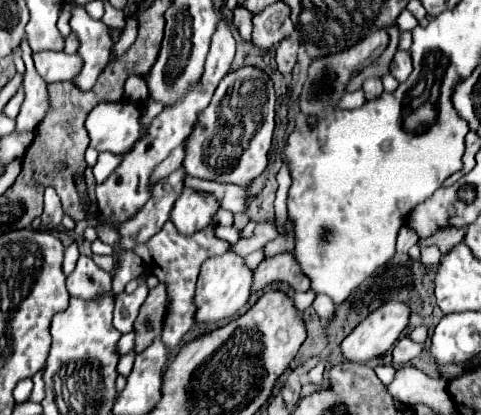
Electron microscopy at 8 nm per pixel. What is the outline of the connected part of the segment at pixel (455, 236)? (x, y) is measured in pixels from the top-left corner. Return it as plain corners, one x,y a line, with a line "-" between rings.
449,227
449,229
441,229
441,231
437,231
437,233
431,235
429,239
423,239
421,245
423,245
423,247
425,247
425,245
437,245
437,247
441,249
441,253
445,255
451,247
455,247
457,243
463,241
463,235
465,235
463,229

